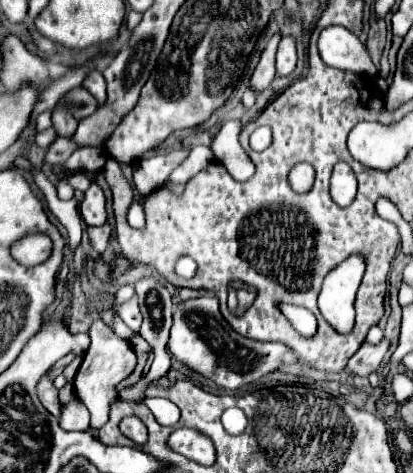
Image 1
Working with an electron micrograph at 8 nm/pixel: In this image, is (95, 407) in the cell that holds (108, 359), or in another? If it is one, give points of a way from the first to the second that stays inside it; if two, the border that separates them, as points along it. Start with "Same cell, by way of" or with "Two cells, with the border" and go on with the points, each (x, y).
Same cell, by way of (97, 383)

